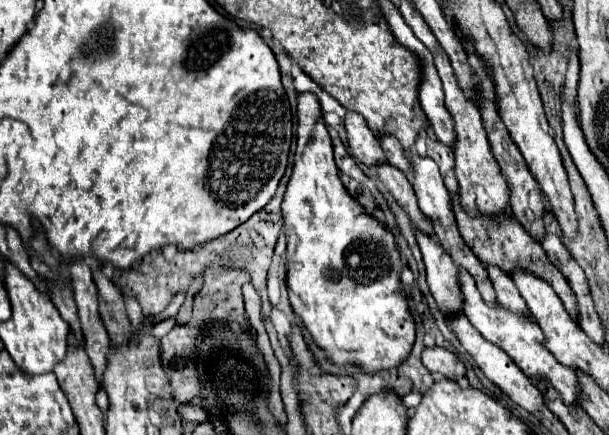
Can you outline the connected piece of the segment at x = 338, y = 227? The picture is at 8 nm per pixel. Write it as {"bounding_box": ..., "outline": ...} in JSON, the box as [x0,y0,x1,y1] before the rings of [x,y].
{"bounding_box":[281,92,415,374],"outline":[[[311,92],[299,94],[297,116],[299,116],[299,142],[297,142],[297,152],[295,152],[295,166],[293,166],[293,174],[291,174],[291,180],[287,184],[283,204],[281,204],[283,220],[285,220],[283,230],[285,230],[285,236],[287,236],[287,288],[289,288],[291,308],[301,318],[303,326],[309,330],[313,342],[325,352],[327,360],[331,360],[333,364],[337,364],[337,366],[357,366],[357,368],[361,368],[363,372],[369,372],[369,374],[371,372],[381,372],[381,370],[387,370],[387,368],[399,368],[407,360],[407,356],[411,354],[411,348],[413,348],[413,342],[415,342],[415,324],[413,324],[413,318],[409,314],[407,298],[405,298],[401,282],[399,282],[401,258],[399,258],[399,250],[395,246],[395,238],[383,224],[379,224],[375,218],[371,218],[369,214],[363,212],[363,208],[349,196],[343,182],[339,180],[339,170],[337,170],[335,160],[333,160],[331,138],[327,134],[327,126],[323,122],[323,112],[321,112],[321,106],[319,106],[319,100],[317,100],[315,94],[311,94]]]}

